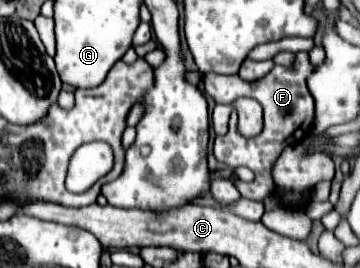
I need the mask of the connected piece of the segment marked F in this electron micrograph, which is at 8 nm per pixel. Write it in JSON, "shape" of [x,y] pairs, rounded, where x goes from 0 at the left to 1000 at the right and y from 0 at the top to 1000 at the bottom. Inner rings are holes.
{"shape":[[[828,198],[817,250],[794,257],[783,243],[767,243],[744,280],[711,302],[678,302],[667,280],[606,280],[606,272],[572,272],[567,280],[567,332],[572,347],[600,377],[600,384],[644,384],[661,362],[700,362],[711,369],[728,407],[733,407],[733,474],[711,511],[672,511],[661,489],[661,429],[644,414],[639,429],[639,481],[622,511],[600,511],[600,549],[594,578],[606,601],[639,616],[639,623],[689,623],[706,638],[711,668],[700,683],[672,683],[667,668],[644,660],[656,683],[661,713],[683,743],[728,750],[744,720],[761,705],[756,675],[756,623],[761,601],[778,586],[783,556],[811,534],[833,534],[850,504],[850,489],[867,489],[867,451],[872,451],[872,362],[861,354],[850,325],[850,295],[872,272],[872,243],[861,235],[856,198]],[[822,489],[828,489],[828,526],[822,526]]]}

